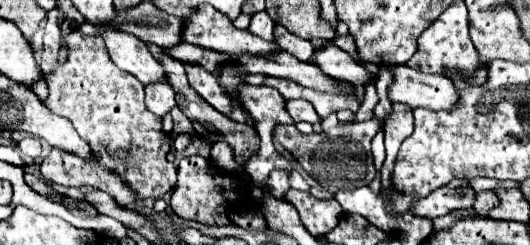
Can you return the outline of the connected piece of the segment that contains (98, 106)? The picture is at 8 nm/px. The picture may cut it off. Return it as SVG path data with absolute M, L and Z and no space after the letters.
M75 28L67 36L67 48L69 48L67 62L59 66L55 74L45 76L45 82L49 86L49 98L45 106L49 106L55 114L71 120L79 136L87 140L87 144L91 146L93 162L83 162L75 154L53 148L51 154L41 164L43 178L49 184L59 184L59 186L93 186L97 190L107 192L119 206L129 206L131 202L143 202L143 200L157 200L163 194L171 192L173 190L173 162L167 160L167 152L175 136L165 134L161 130L161 118L151 114L145 108L143 84L137 78L133 78L129 72L121 72L111 62L105 42L97 36L83 36L79 28Z

